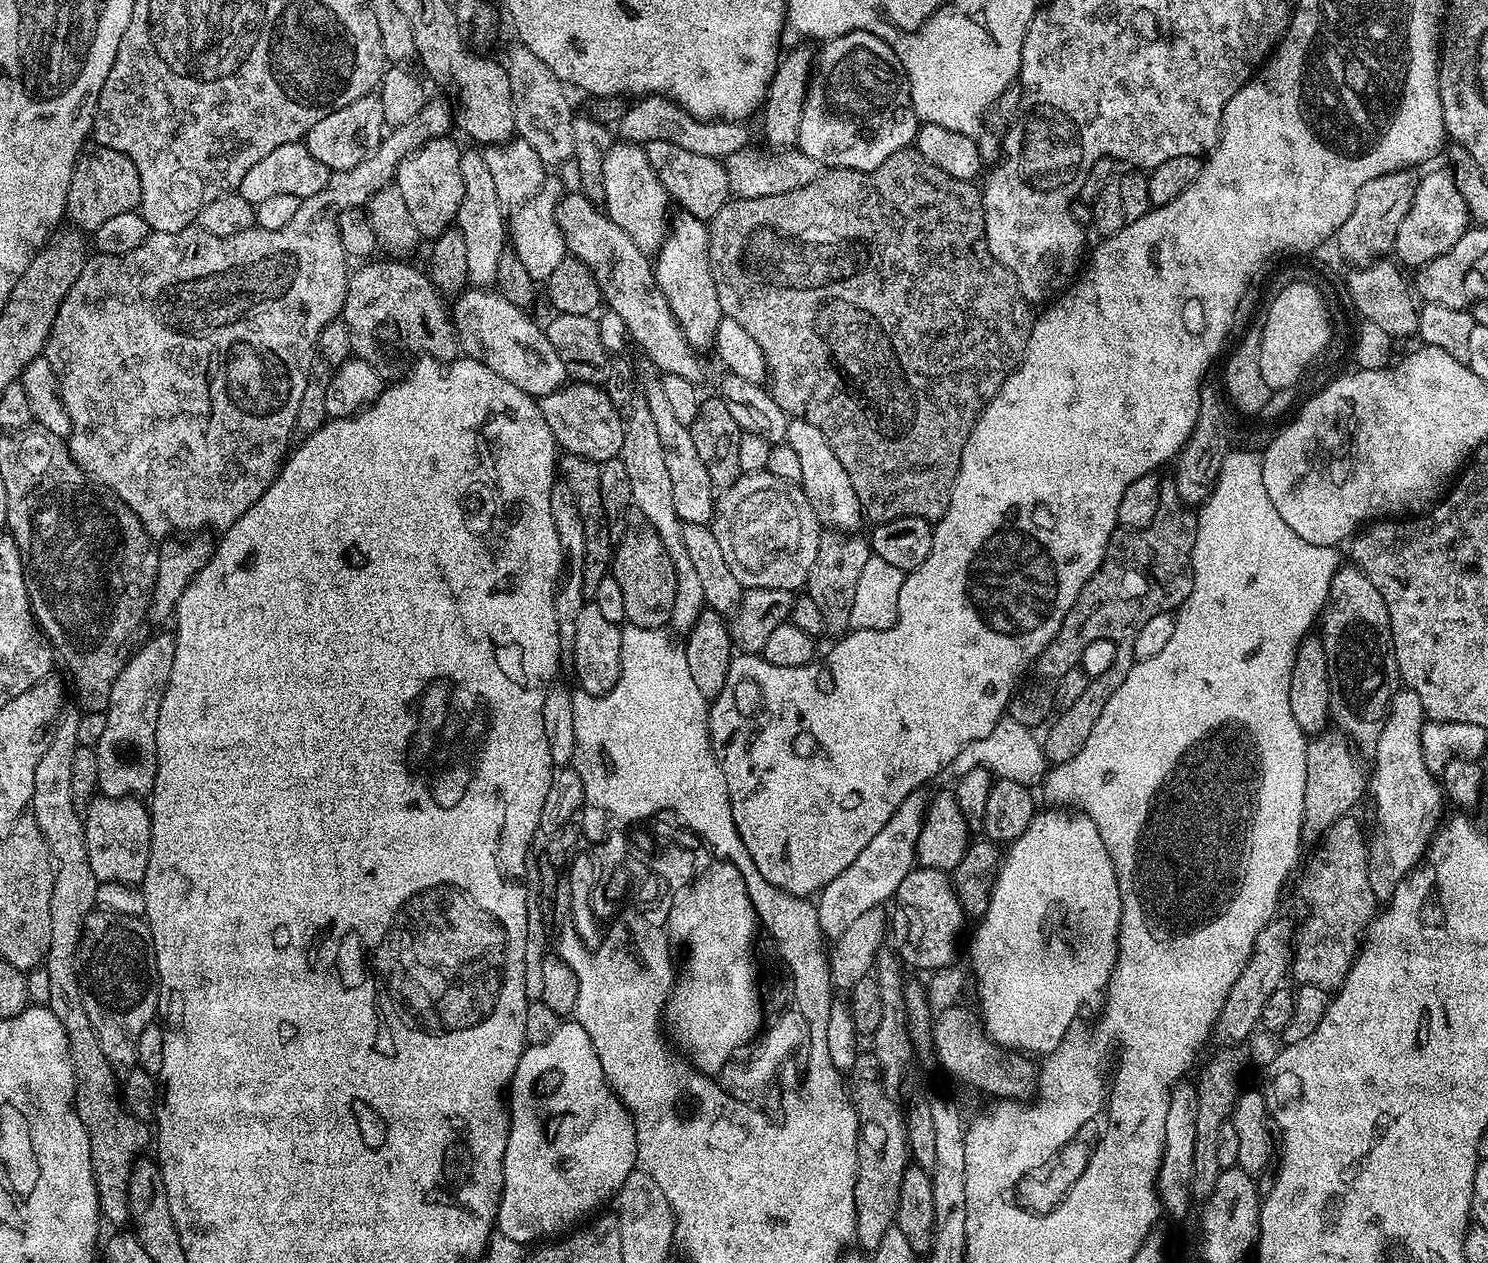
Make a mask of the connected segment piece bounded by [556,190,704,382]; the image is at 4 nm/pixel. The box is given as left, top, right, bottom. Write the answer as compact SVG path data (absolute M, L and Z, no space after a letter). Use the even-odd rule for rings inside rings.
M565 191L563 199L558 202L556 207L556 221L562 230L564 244L568 247L569 253L592 271L600 287L603 303L622 318L631 343L633 345L636 343L648 355L648 364L657 373L664 376L686 378L693 382L699 381L699 376L704 372L704 364L700 361L701 353L692 348L690 342L686 342L686 338L670 310L670 302L666 302L666 294L662 294L662 290L658 286L656 270L649 253L638 250L638 246L634 246L634 238L630 238L630 234L626 234L626 230L622 230L618 226L618 222L610 219L608 213L589 200L583 191L575 191Z

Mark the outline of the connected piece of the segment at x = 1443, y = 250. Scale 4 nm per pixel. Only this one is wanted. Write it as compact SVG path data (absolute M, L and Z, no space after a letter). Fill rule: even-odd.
M1447 167L1436 168L1417 179L1414 202L1406 218L1402 218L1402 226L1398 226L1395 259L1401 265L1409 264L1412 270L1419 270L1434 262L1434 258L1446 254L1450 246L1454 246L1454 242L1458 242L1458 238L1462 238L1462 234L1467 232L1469 227L1470 213L1462 194L1458 192L1451 171Z

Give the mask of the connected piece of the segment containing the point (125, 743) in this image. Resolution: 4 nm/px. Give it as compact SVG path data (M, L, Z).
M171 631L160 632L143 641L132 653L131 658L122 666L118 678L114 678L114 686L110 690L108 706L104 712L106 730L102 730L102 738L94 745L98 762L98 788L109 800L125 798L144 798L151 793L156 777L158 758L156 757L156 723L158 710L164 697L164 691L170 678L170 670L174 670L174 650L176 637Z

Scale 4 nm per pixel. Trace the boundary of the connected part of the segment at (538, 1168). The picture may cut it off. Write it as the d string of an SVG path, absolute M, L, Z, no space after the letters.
M561 1022L546 1042L525 1047L518 1070L514 1070L506 1103L510 1119L504 1155L504 1189L496 1211L496 1228L506 1238L522 1246L532 1246L567 1233L603 1200L611 1201L622 1182L637 1171L636 1127L632 1115L608 1085L594 1042L590 1042L590 1034L580 1024Z

